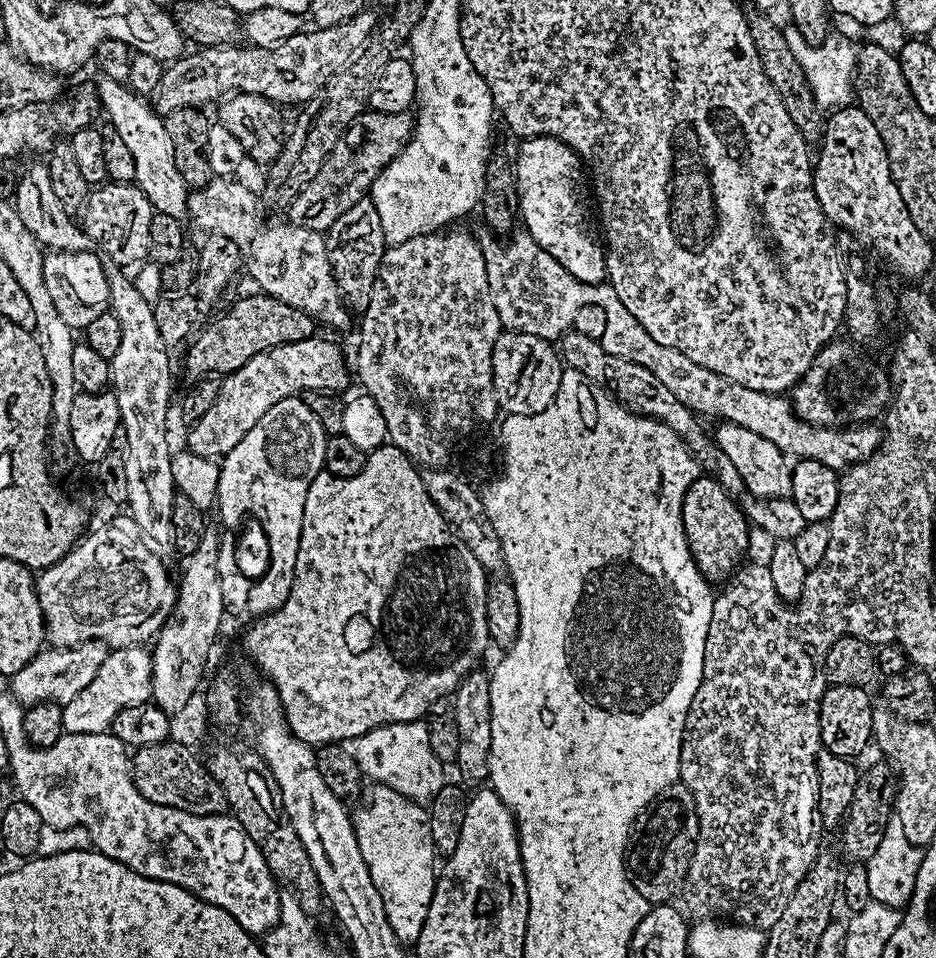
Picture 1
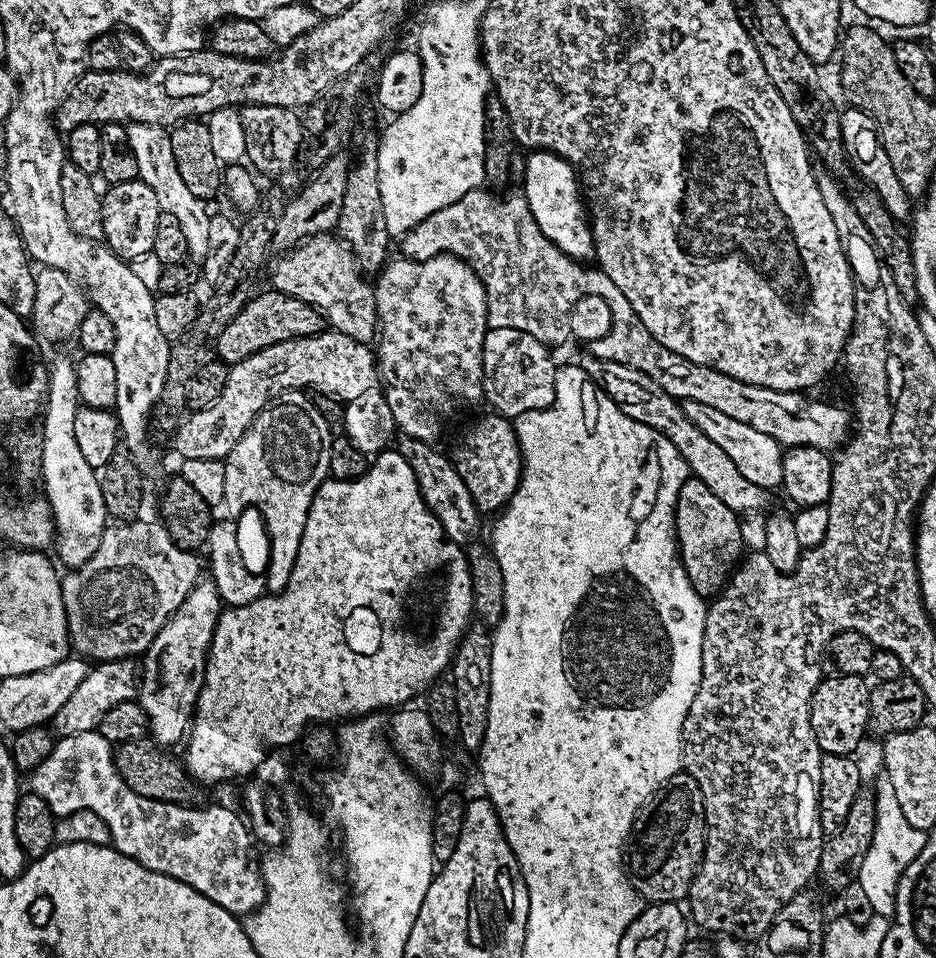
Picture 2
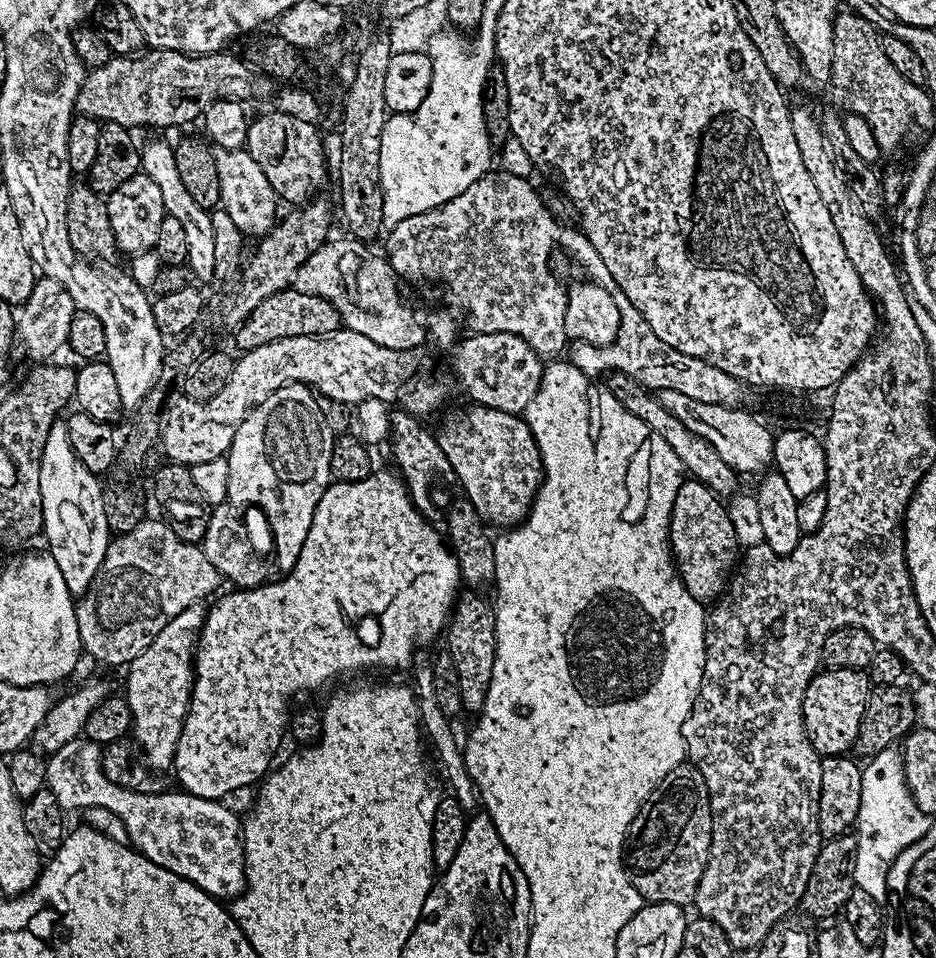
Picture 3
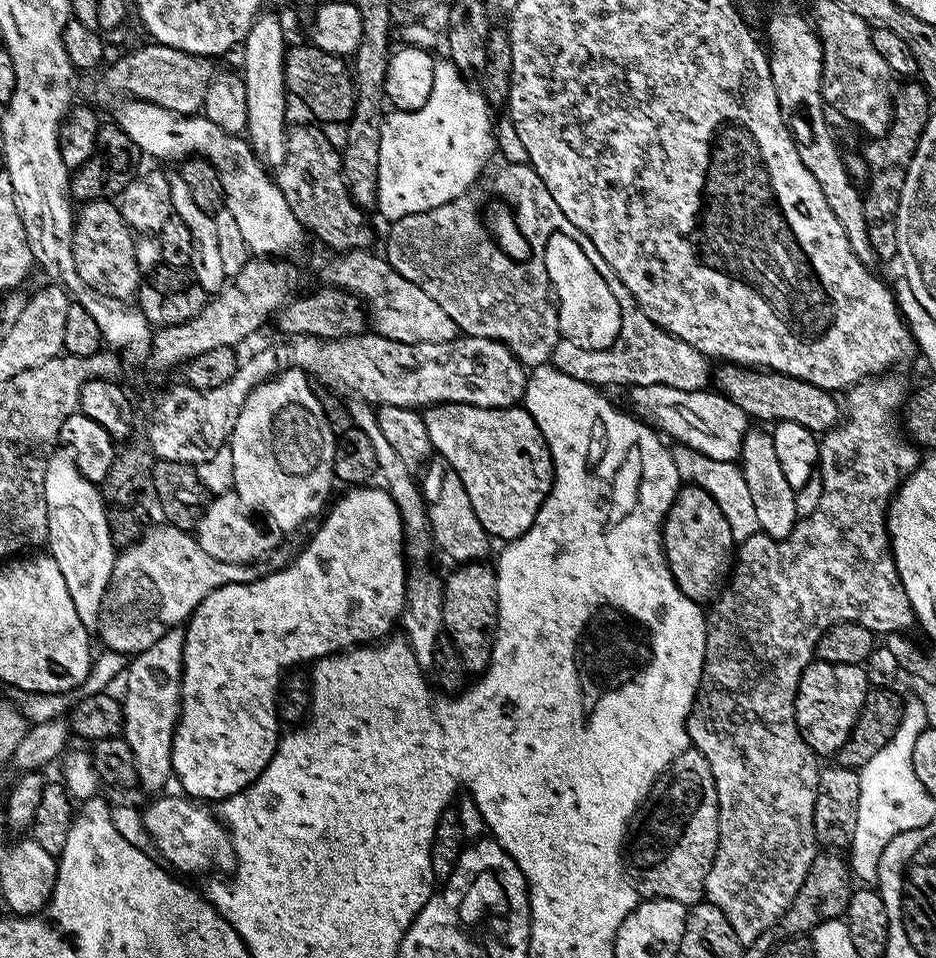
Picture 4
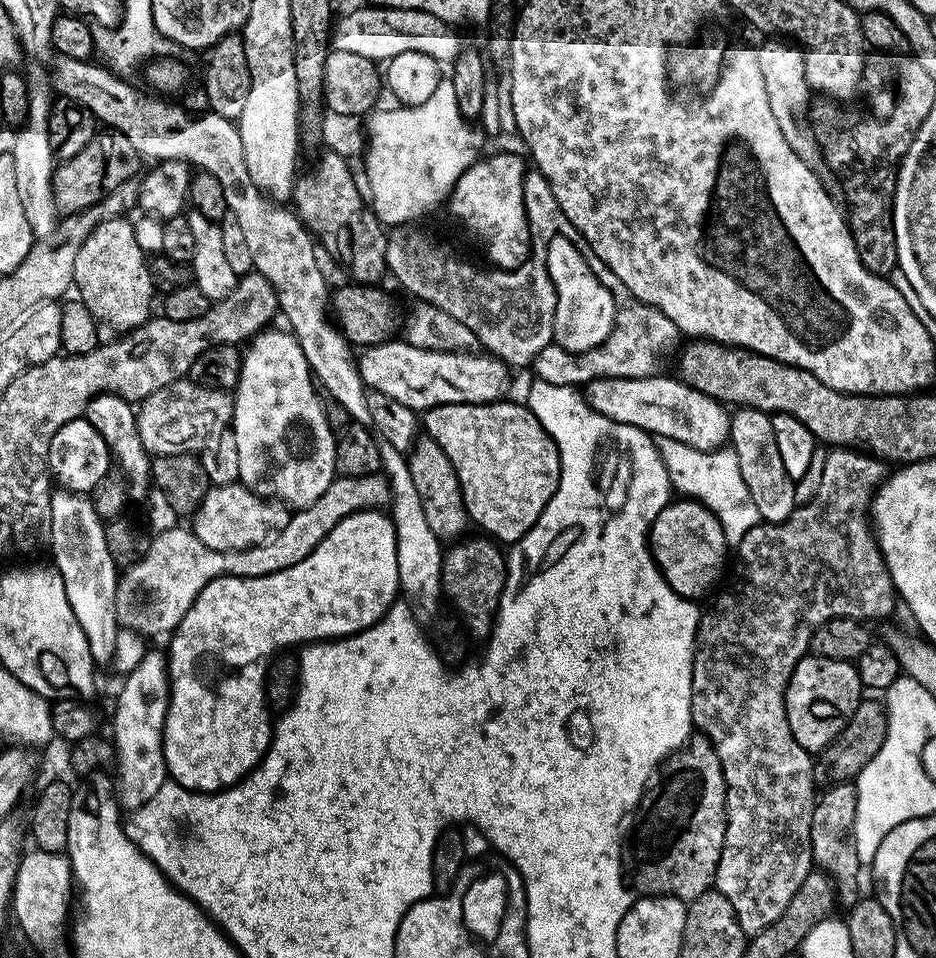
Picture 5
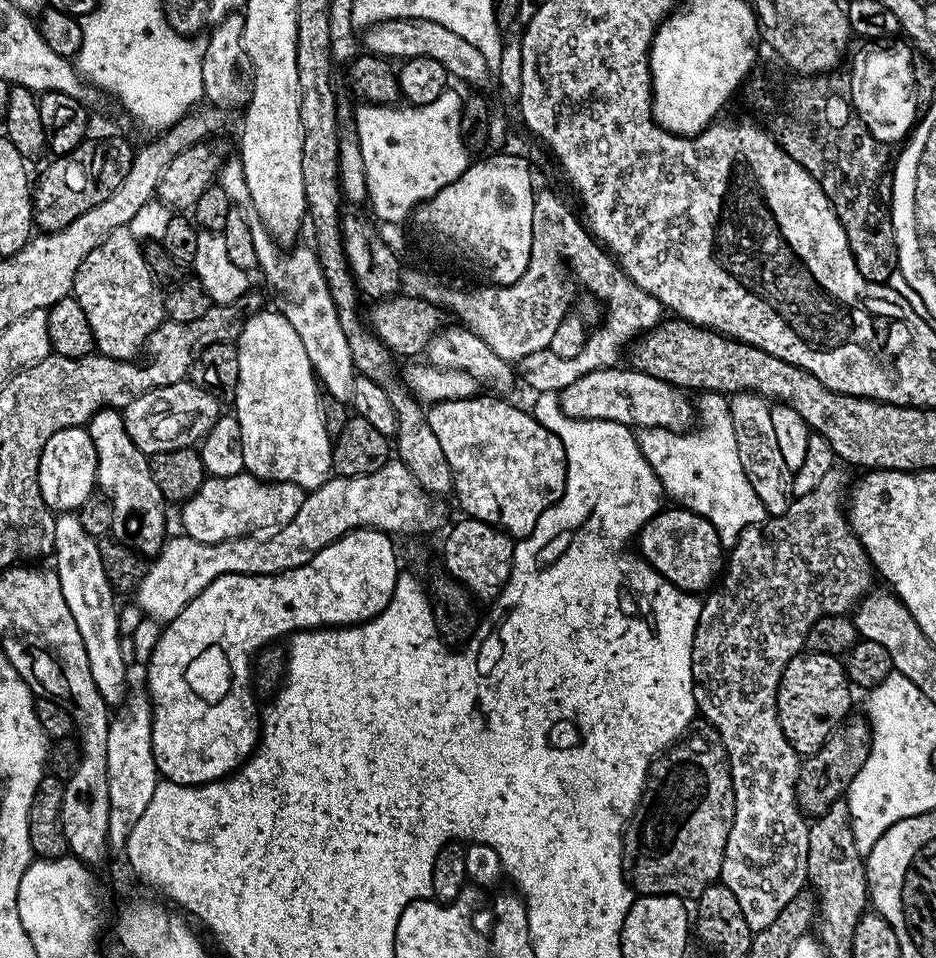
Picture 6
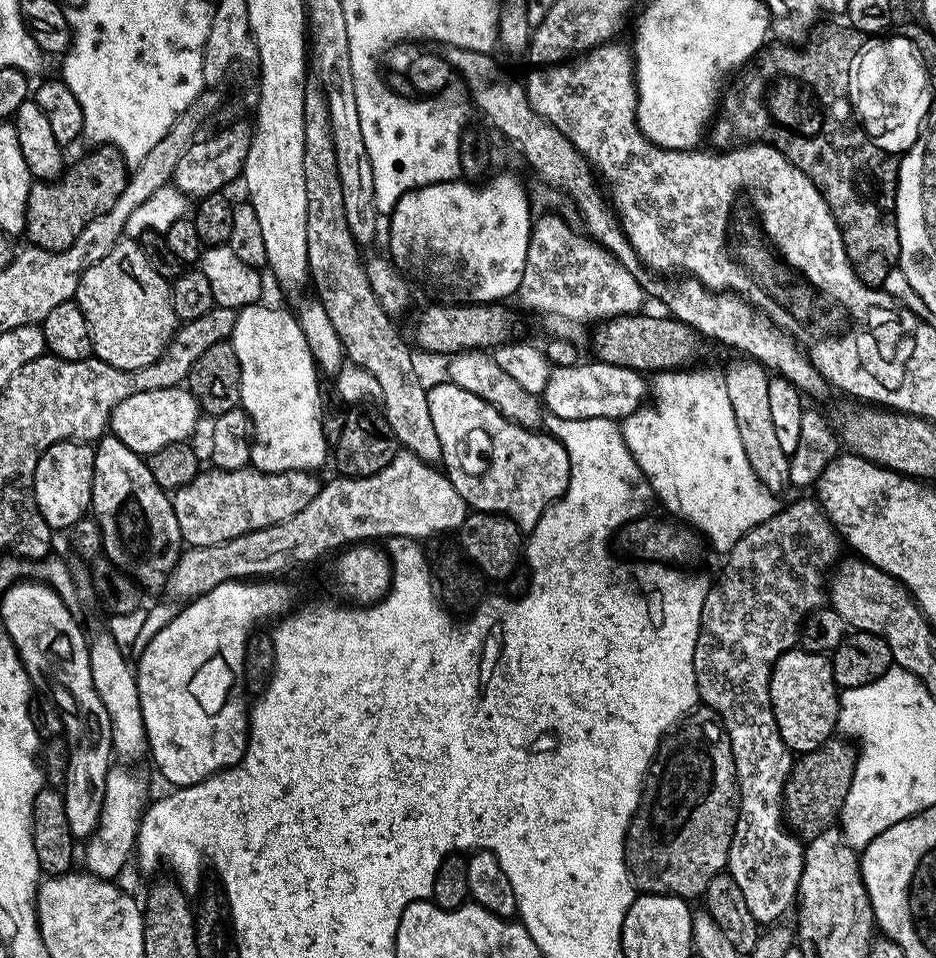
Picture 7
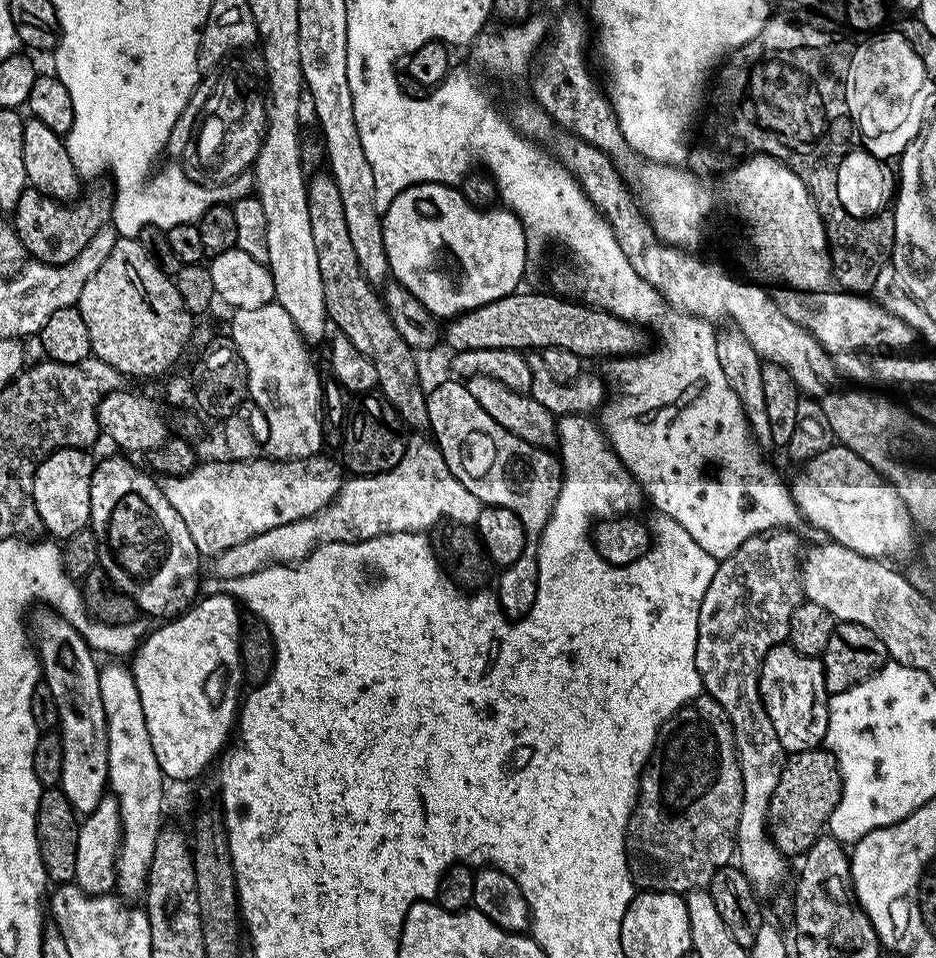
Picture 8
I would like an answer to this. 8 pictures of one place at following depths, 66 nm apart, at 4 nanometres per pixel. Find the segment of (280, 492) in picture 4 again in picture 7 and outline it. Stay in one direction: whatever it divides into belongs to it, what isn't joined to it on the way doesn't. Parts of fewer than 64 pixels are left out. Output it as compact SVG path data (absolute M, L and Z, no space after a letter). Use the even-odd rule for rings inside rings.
M265 302L248 304L239 309L236 313L234 330L230 337L230 342L234 346L234 354L238 354L238 366L240 367L240 407L244 413L252 420L252 431L254 439L252 441L251 467L257 468L259 472L311 472L315 473L316 468L324 464L324 459L330 456L330 440L324 437L324 424L320 421L320 380L318 369L314 358L310 354L310 346L306 346L306 334L302 334L302 326L295 315L292 316L284 308L271 308Z

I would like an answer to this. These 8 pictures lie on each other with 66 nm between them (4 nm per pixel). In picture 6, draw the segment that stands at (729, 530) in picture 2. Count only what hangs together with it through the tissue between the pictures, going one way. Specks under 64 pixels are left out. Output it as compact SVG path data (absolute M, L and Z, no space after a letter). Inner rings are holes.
M668 507L657 512L641 526L638 537L639 555L644 557L644 561L655 572L660 572L662 578L683 592L707 593L717 583L726 564L726 549L720 544L718 530L714 530L706 518L694 514L689 508Z

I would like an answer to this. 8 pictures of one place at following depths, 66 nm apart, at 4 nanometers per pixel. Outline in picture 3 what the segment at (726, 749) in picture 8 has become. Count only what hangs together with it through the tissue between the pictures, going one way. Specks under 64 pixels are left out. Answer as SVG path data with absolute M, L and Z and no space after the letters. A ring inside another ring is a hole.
M695 764L674 766L654 789L628 826L624 867L645 902L688 906L695 901L698 882L710 854L712 815L706 782Z

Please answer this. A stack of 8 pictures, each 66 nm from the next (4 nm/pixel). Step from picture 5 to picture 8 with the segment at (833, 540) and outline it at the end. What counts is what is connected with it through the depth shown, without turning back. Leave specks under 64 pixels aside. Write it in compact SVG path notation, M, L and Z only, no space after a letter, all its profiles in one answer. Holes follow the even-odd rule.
M777 530L752 536L734 554L719 561L714 582L710 582L706 598L702 598L698 618L696 665L700 682L703 691L713 696L730 718L742 770L744 793L734 856L746 882L760 898L779 890L789 864L768 830L768 811L778 778L782 778L786 753L760 697L760 671L768 651L787 641L790 618L805 599L804 583L800 581L802 548L800 552L796 534L792 530Z

